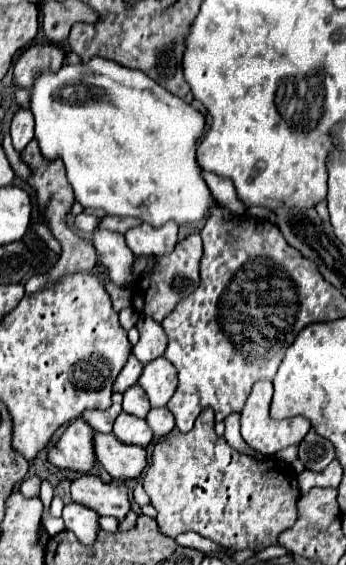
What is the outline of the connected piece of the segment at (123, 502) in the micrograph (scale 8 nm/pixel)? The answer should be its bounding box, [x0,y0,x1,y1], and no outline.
[71,474,131,520]

